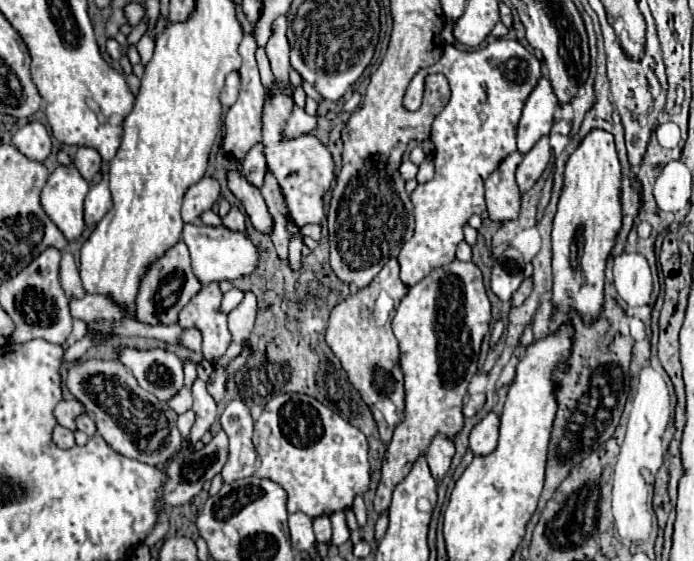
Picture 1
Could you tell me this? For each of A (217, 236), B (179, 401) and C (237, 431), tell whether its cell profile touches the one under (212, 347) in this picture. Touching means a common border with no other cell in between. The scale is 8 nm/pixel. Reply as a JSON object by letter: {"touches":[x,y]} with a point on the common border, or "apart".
{"A":{"touches":[211,282]},"B":"apart","C":"apart"}

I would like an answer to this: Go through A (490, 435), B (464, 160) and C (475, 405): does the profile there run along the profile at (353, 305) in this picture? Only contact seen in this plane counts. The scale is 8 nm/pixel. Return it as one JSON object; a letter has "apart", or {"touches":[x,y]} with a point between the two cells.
{"A":"apart","B":{"touches":[399,275]},"C":"apart"}

